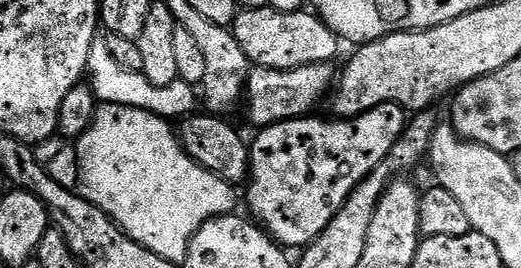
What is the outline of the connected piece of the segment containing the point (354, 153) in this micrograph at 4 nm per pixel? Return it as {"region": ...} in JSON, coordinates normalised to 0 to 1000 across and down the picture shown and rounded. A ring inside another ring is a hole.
{"region":[[[743,377],[670,444],[616,451],[603,433],[610,429],[570,437],[566,451],[539,451],[512,481],[495,481],[488,530],[482,522],[476,541],[480,664],[470,705],[472,750],[480,761],[478,806],[541,922],[599,910],[622,847],[645,817],[653,772],[660,772],[681,698],[752,563],[783,463],[781,410]]]}

